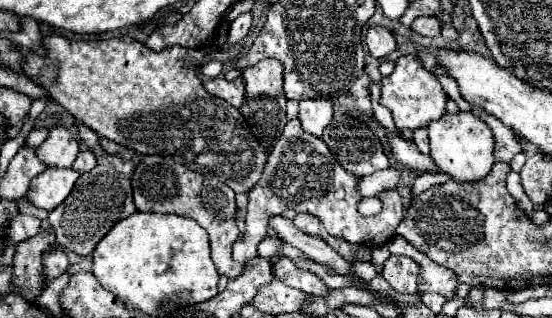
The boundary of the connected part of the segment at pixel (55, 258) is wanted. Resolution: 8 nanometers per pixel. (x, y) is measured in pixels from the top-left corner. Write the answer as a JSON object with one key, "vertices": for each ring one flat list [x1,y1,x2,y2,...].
{"vertices":[[56,247,42,258,43,272,49,280,59,277,64,271,68,271,68,257,64,253,64,249]]}

